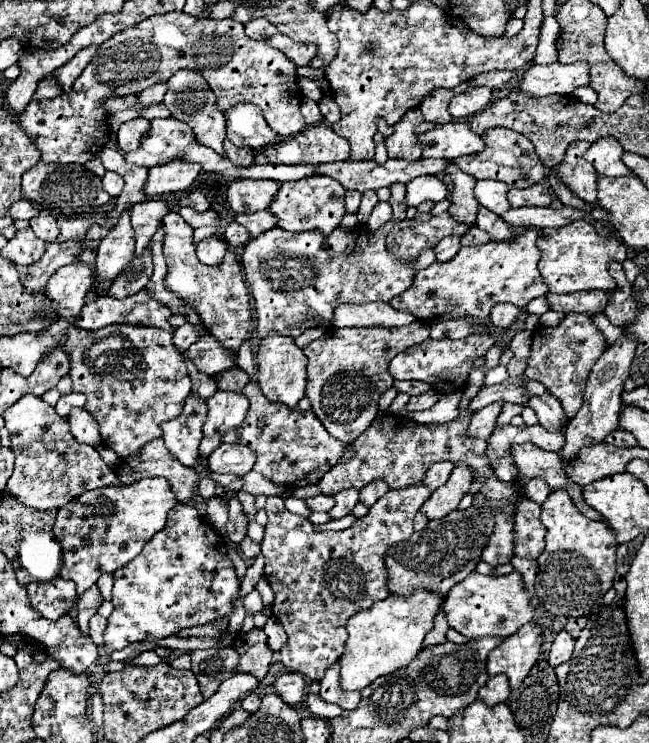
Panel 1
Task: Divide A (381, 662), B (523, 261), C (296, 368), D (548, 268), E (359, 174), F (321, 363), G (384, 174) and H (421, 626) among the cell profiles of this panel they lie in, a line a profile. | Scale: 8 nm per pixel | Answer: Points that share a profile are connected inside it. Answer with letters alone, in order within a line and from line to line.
A H
B
C
D
E G
F

